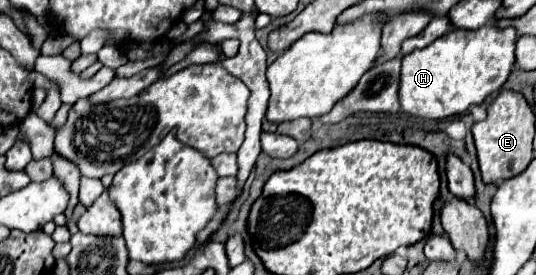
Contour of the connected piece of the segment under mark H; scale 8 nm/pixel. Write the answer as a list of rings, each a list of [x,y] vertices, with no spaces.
[[[488,24],[478,30],[450,30],[448,34],[434,40],[430,46],[404,56],[402,78],[400,78],[402,112],[428,120],[442,120],[466,112],[472,104],[482,104],[488,94],[502,88],[502,84],[508,80],[516,62],[516,54],[514,54],[516,40],[518,34],[514,28],[494,28],[492,24]]]

